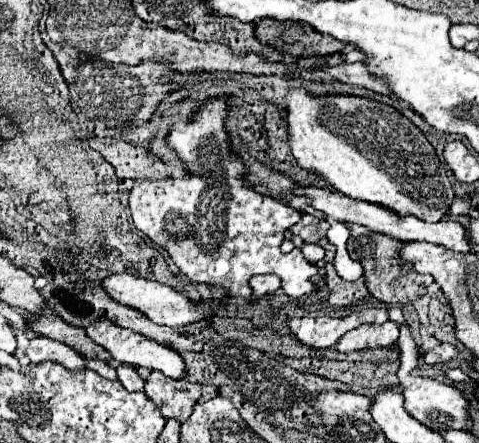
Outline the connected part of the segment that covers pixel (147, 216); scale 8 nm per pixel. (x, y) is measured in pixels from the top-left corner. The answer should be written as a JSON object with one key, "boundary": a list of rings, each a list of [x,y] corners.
{"boundary":[[[226,97],[210,99],[202,105],[194,121],[180,119],[176,123],[168,145],[176,149],[192,175],[188,179],[136,181],[128,199],[134,225],[156,245],[164,247],[176,267],[194,283],[222,285],[234,297],[248,297],[248,281],[254,275],[274,273],[280,277],[288,297],[312,293],[316,285],[310,277],[318,273],[318,267],[308,262],[300,249],[288,255],[280,251],[284,233],[300,219],[300,211],[290,209],[278,199],[256,193],[252,185],[242,179],[246,167],[230,151],[224,129],[228,109]]]}

